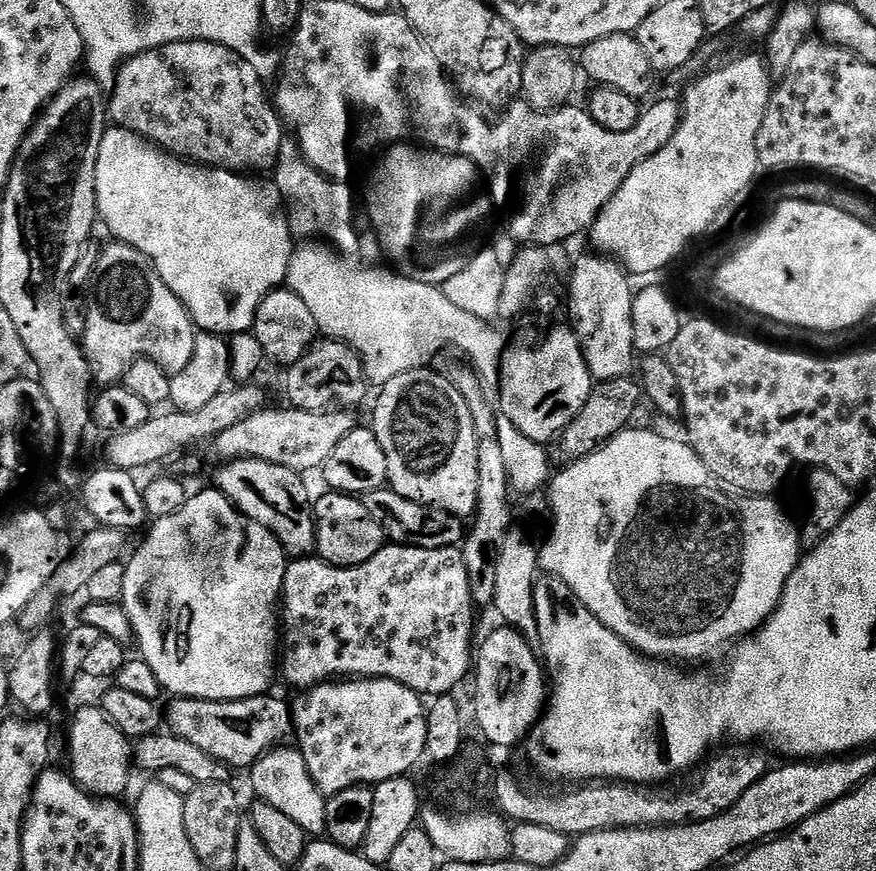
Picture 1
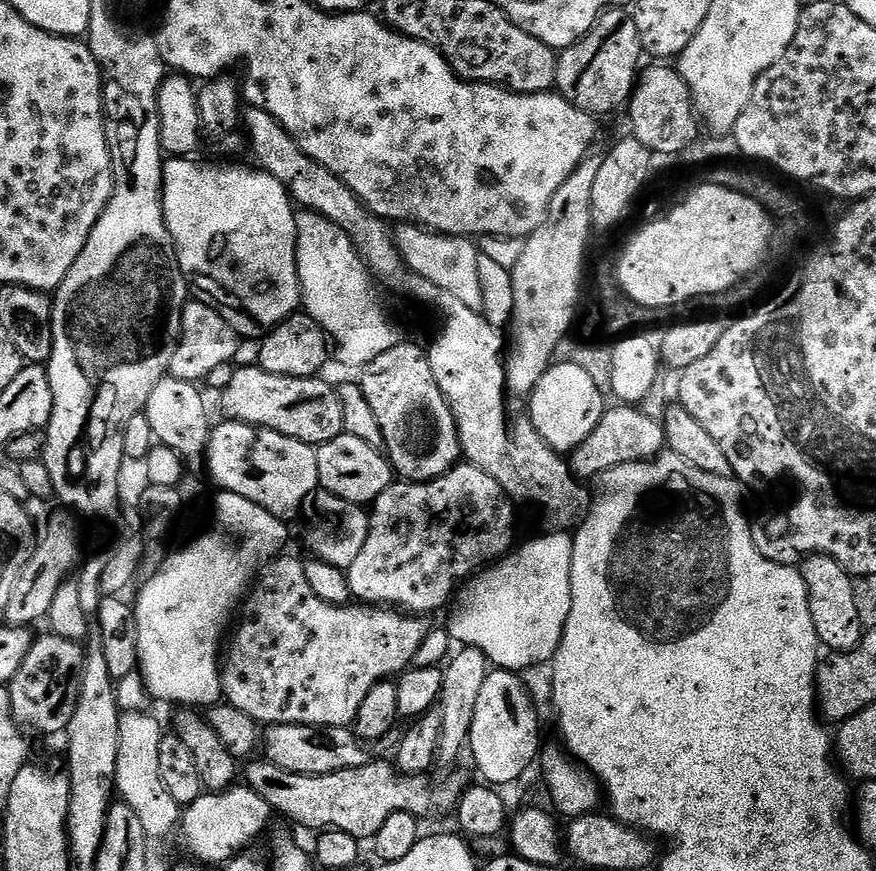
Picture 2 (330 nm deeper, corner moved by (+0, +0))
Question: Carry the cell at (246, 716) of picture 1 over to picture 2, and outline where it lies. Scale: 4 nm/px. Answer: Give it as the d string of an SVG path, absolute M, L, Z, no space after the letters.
M274 724L262 736L262 752L271 764L276 764L282 770L311 776L334 774L338 770L369 763L370 756L364 748L367 747L351 727L311 728L301 724Z

